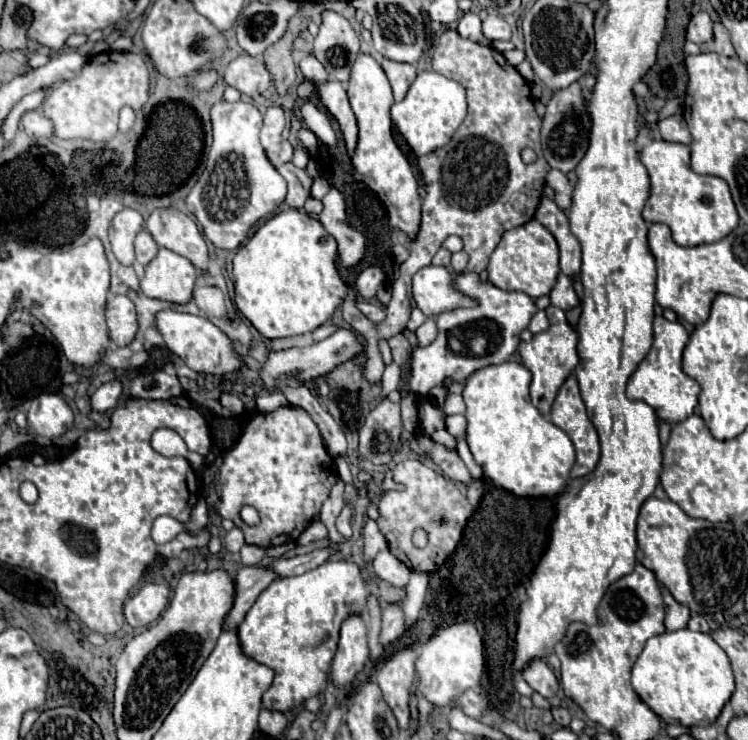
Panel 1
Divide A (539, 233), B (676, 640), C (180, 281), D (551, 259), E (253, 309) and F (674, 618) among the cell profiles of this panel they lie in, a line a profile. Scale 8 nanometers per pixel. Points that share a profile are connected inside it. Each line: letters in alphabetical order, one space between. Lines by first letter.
A D
B
C
E
F

